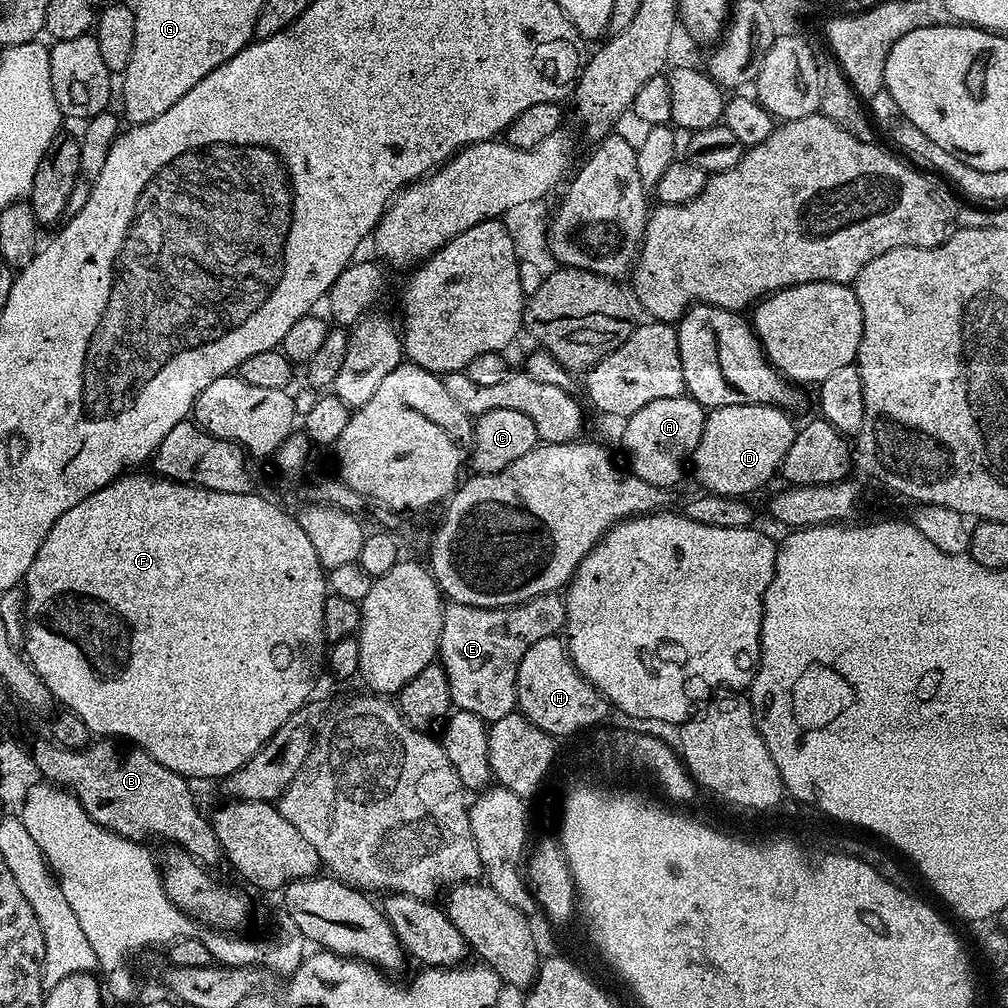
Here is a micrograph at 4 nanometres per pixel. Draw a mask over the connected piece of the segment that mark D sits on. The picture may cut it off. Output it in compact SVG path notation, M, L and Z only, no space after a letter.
M735 404L734 406L722 406L721 408L711 409L704 417L704 429L702 430L702 438L696 447L696 453L690 461L691 471L696 471L696 480L701 484L701 489L704 492L712 492L715 496L738 496L741 498L751 497L751 492L756 492L772 475L777 475L780 472L780 464L786 458L786 450L790 450L790 442L794 442L798 428L787 411L776 407L774 404Z

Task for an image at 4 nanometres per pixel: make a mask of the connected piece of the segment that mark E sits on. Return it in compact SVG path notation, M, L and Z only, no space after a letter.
M547 592L510 608L449 603L444 609L438 663L450 682L453 705L461 712L478 714L485 722L506 718L506 714L517 711L516 675L522 654L538 638L557 635L567 618L568 605L560 592Z

